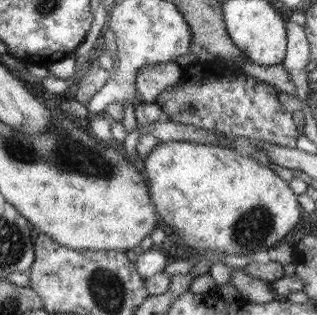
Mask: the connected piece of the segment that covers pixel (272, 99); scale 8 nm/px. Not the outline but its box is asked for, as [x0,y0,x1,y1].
[154,60,301,167]

